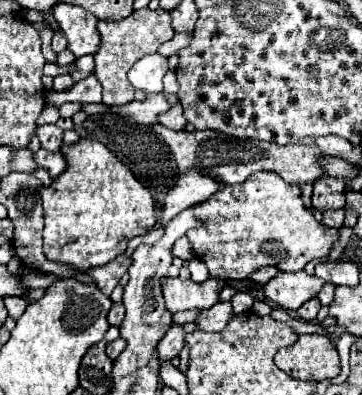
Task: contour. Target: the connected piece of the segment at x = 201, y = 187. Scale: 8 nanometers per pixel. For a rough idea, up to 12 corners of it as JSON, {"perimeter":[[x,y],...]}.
{"perimeter":[[191,170],[181,176],[159,210],[165,226],[185,208],[205,202],[219,184]]}

